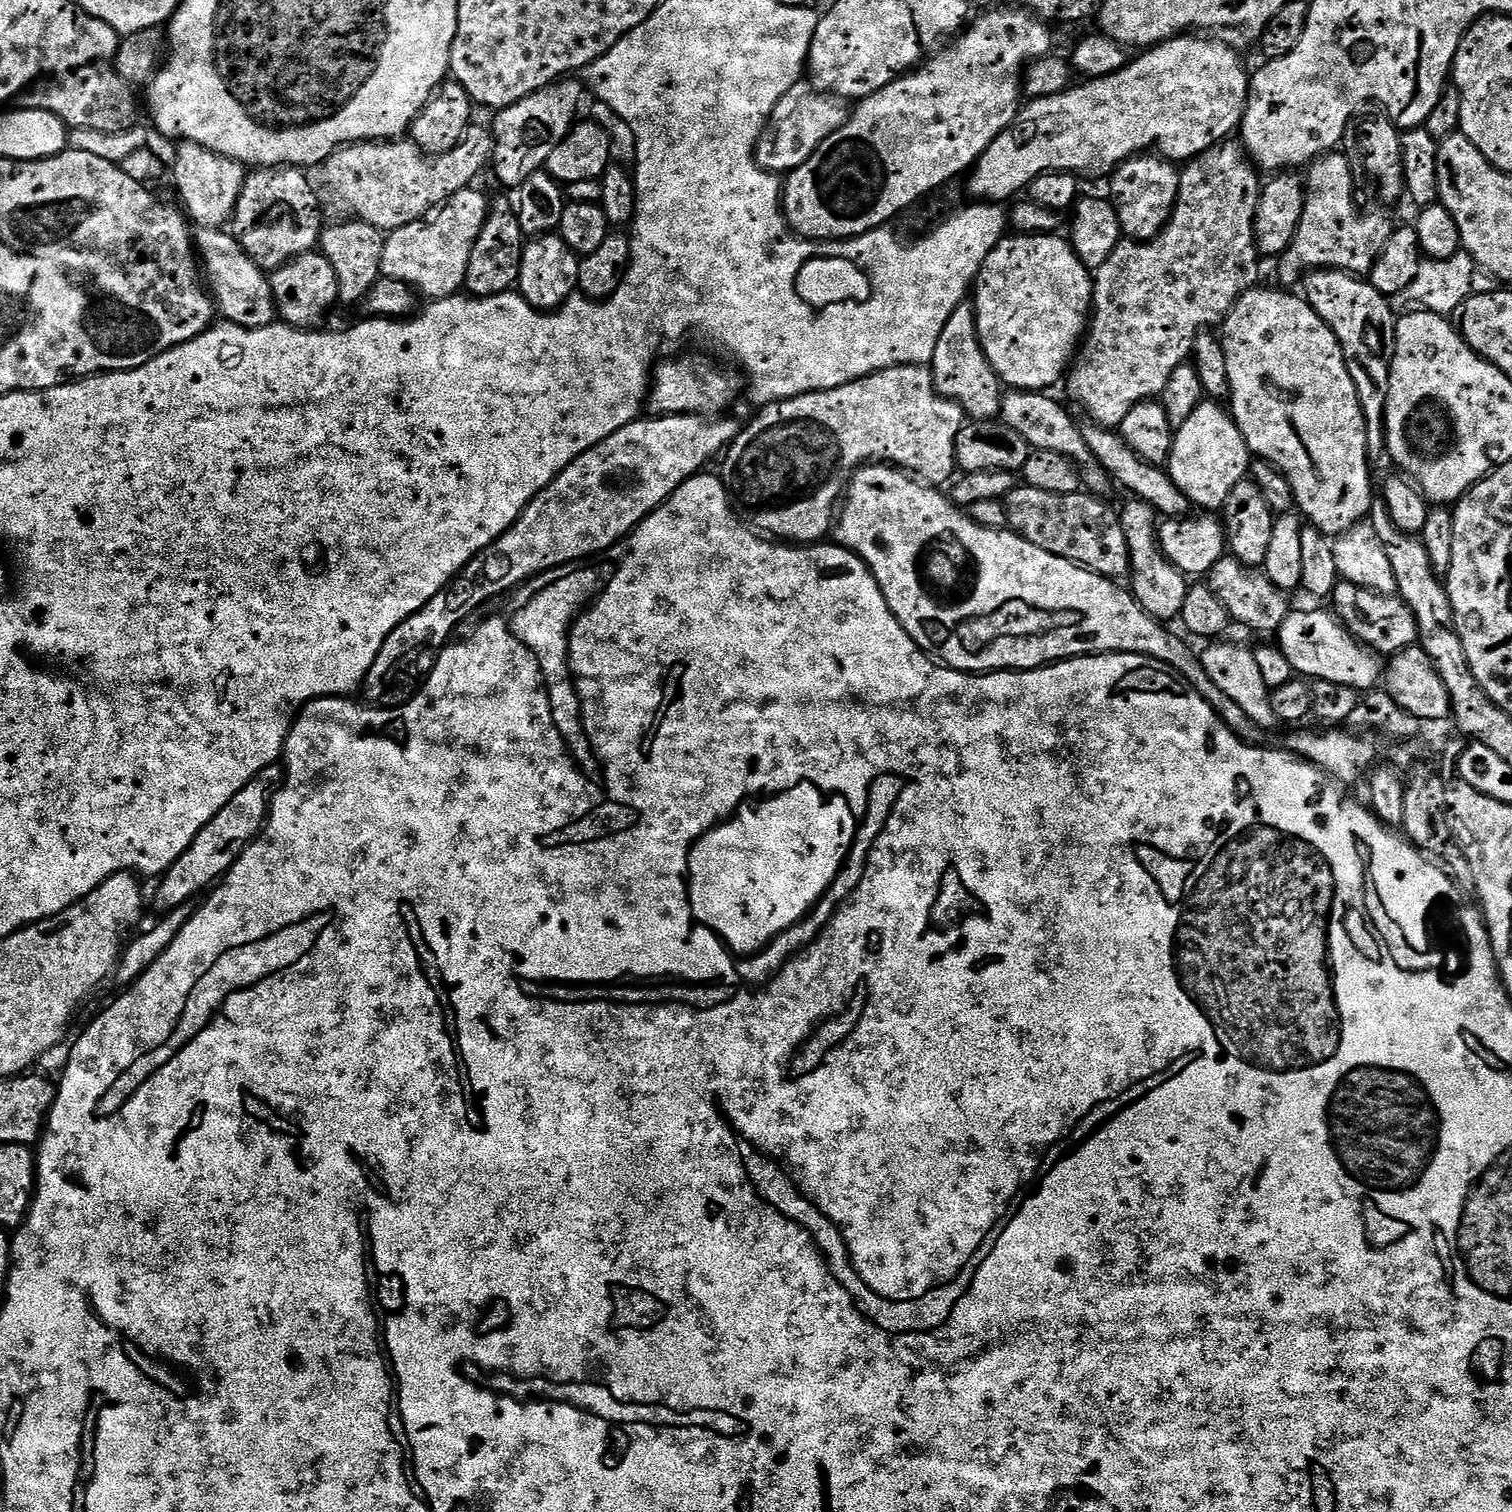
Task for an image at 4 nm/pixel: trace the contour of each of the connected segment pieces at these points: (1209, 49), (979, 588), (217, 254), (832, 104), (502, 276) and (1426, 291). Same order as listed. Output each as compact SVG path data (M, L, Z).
M1185 34L1176 36L1172 40L1166 40L1162 44L1157 44L1141 51L1137 55L1140 56L1137 60L1136 57L1129 59L1127 66L1114 74L1085 79L1080 82L1084 84L1078 85L1079 83L1077 83L1075 86L1069 86L1065 92L1059 92L1053 96L1038 98L1037 100L1029 99L1017 112L1010 127L1002 130L1002 134L998 134L998 138L994 138L994 142L990 142L990 146L980 155L980 159L976 161L971 169L967 180L969 179L969 190L976 195L973 197L980 202L1005 202L1004 200L1008 199L1008 201L1011 201L1017 194L1023 193L1027 189L1029 182L1034 178L1038 178L1038 174L1043 172L1072 172L1077 178L1085 178L1084 176L1104 176L1104 178L1108 178L1115 172L1119 164L1123 164L1126 160L1131 160L1137 154L1148 154L1155 150L1166 160L1187 162L1193 160L1196 156L1200 156L1206 150L1210 150L1216 144L1227 141L1231 137L1228 135L1231 132L1233 135L1239 129L1240 122L1244 117L1244 111L1248 105L1250 72L1249 69L1244 69L1244 64L1240 61L1239 54L1230 45L1223 44L1220 40L1203 40L1200 36L1203 35Z
M872 462L867 466L861 467L848 481L846 495L842 500L842 507L838 512L838 519L834 524L834 540L842 548L849 548L856 553L872 572L873 578L878 582L886 602L890 606L892 613L898 618L900 625L910 634L910 638L918 647L924 649L929 656L938 658L939 663L955 668L957 672L967 672L969 674L987 674L990 672L1002 672L1005 670L1038 670L1055 662L1064 662L1077 656L1095 656L1097 654L1111 654L1114 652L1129 652L1135 656L1149 656L1151 660L1157 660L1158 663L1167 666L1175 672L1181 680L1191 684L1192 689L1210 705L1212 709L1220 716L1220 721L1240 737L1241 740L1255 744L1257 746L1265 743L1265 729L1257 726L1250 718L1246 716L1231 698L1226 698L1214 682L1210 682L1210 674L1206 674L1206 666L1202 666L1197 649L1192 649L1187 644L1189 641L1183 635L1175 636L1171 632L1171 627L1165 626L1161 621L1155 620L1132 595L1127 587L1119 588L1115 579L1100 576L1097 572L1092 572L1088 568L1082 568L1078 564L1071 564L1066 558L1058 558L1030 542L1026 542L1022 537L1017 536L1011 530L999 532L998 530L986 530L978 526L968 517L967 511L961 510L953 504L943 491L913 478L909 473L895 467L889 466L883 462Z
M202 228L195 233L194 244L215 307L227 323L243 328L261 328L277 319L278 309L269 277L244 253L235 236L219 228Z
M801 82L795 84L786 94L782 94L782 102L774 106L772 117L756 143L756 161L767 172L773 174L787 174L793 172L834 130L838 130L848 120L850 108L839 96L830 92L817 92L811 83Z
M504 200L495 201L488 213L488 221L476 239L474 250L470 254L470 262L464 271L464 288L470 296L497 296L515 289L520 278L522 254L526 237L522 226L518 226L515 211Z
M1461 250L1445 260L1421 259L1414 282L1410 282L1410 286L1406 286L1406 290L1398 290L1398 294L1394 294L1390 298L1390 303L1392 311L1397 314L1407 314L1413 310L1423 309L1426 312L1433 312L1435 316L1448 318L1453 315L1452 311L1455 313L1457 310L1463 309L1465 302L1471 296L1495 292L1497 288L1496 277L1481 270L1475 258Z

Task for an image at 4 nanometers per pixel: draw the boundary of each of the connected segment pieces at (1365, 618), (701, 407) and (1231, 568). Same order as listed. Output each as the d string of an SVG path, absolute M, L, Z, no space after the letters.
M1341 582L1336 585L1330 597L1331 607L1335 616L1348 628L1349 634L1361 644L1371 648L1373 652L1381 657L1388 658L1393 654L1401 652L1403 648L1411 648L1418 640L1418 626L1410 606L1400 599L1399 595L1384 596L1381 592L1372 592L1369 588L1363 588L1357 584Z
M680 356L677 360L661 359L655 365L650 380L650 408L656 414L720 414L736 400L736 391L741 391L739 375L719 368L704 356Z
M1226 554L1209 570L1206 583L1214 594L1218 594L1218 602L1226 606L1229 617L1236 620L1244 628L1252 632L1270 632L1276 634L1290 611L1289 597L1263 571L1248 568L1235 556Z

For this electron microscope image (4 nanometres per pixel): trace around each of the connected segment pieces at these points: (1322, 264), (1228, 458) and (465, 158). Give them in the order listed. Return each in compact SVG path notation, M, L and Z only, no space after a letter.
M1343 151L1325 152L1324 155L1307 165L1307 172L1306 199L1302 210L1302 222L1298 222L1298 230L1294 234L1290 246L1278 260L1278 264L1280 264L1280 280L1284 283L1281 285L1299 285L1305 274L1322 268L1338 268L1353 274L1371 273L1374 262L1382 254L1388 239L1392 237L1394 224L1391 224L1380 212L1368 212L1363 216L1356 209L1356 184L1352 181L1354 169Z
M1211 398L1204 399L1198 406L1198 410L1194 410L1194 414L1190 414L1190 418L1186 418L1186 422L1182 422L1182 426L1175 429L1166 471L1170 479L1178 486L1178 490L1182 490L1197 509L1223 509L1234 486L1245 480L1250 472L1248 443L1242 438L1242 430L1238 430L1231 411L1223 403Z
M479 122L473 123L462 134L458 146L441 156L430 156L420 151L411 139L397 138L391 142L361 142L338 148L322 165L328 188L349 208L353 217L366 221L370 226L387 234L415 220L423 220L433 210L473 183L472 179L483 168L489 167L492 158L492 133Z

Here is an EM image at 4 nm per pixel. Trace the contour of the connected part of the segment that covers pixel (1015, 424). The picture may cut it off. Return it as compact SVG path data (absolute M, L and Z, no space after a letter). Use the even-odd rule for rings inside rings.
M1013 388L1005 391L1000 397L999 419L1006 426L1010 426L1010 430L1022 434L1022 438L1026 438L1029 449L1054 450L1054 454L1062 454L1070 458L1082 473L1083 487L1092 494L1103 493L1106 473L1104 467L1094 458L1090 446L1086 446L1081 425L1076 425L1075 418L1054 397L1048 395L1052 394L1044 390L1025 392L1022 388Z

